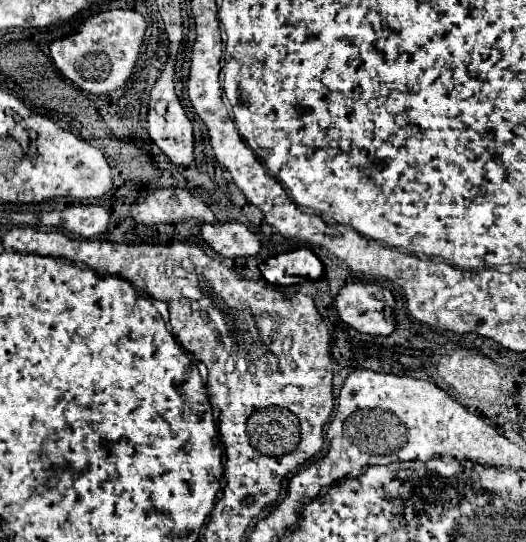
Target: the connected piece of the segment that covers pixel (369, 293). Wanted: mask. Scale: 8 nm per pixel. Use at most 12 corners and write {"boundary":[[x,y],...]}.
{"boundary":[[348,283],[334,301],[340,319],[360,333],[390,335],[380,285]]}

